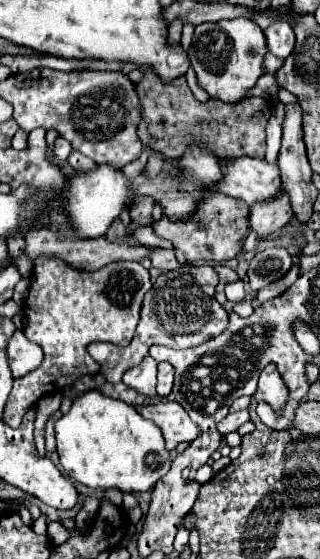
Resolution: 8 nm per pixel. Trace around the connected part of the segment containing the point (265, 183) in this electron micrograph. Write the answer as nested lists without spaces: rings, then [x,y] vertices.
[[[221,158],[223,178],[215,182],[215,190],[247,202],[249,206],[273,198],[283,190],[277,164],[267,164],[259,158]]]

